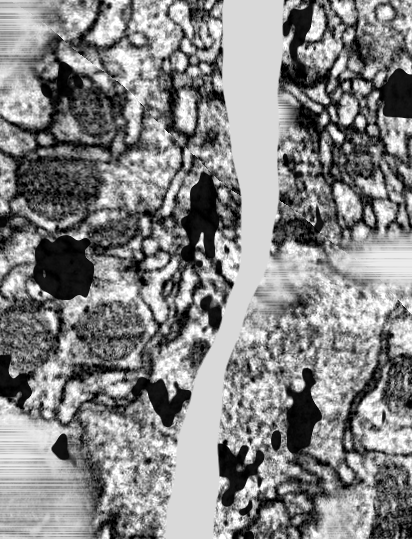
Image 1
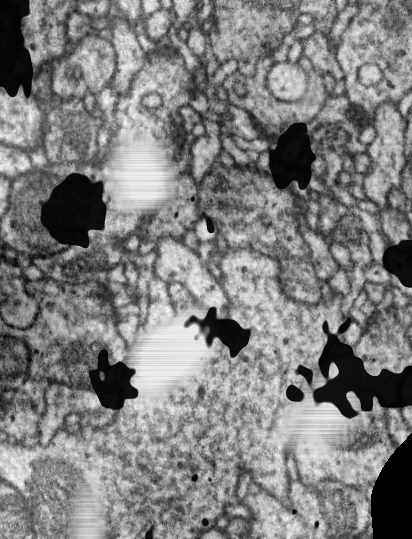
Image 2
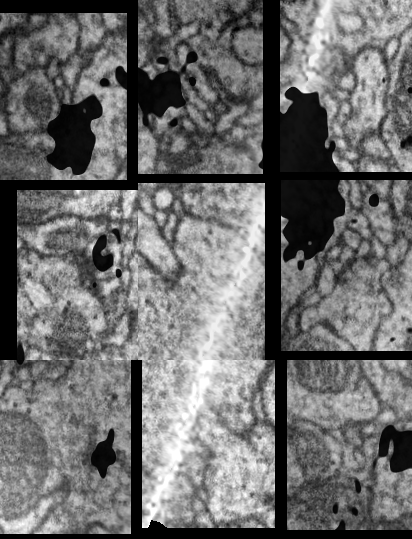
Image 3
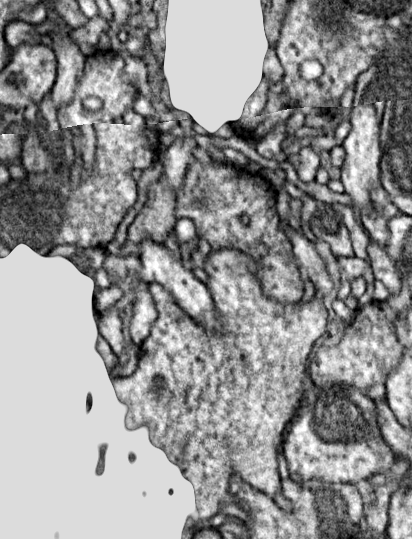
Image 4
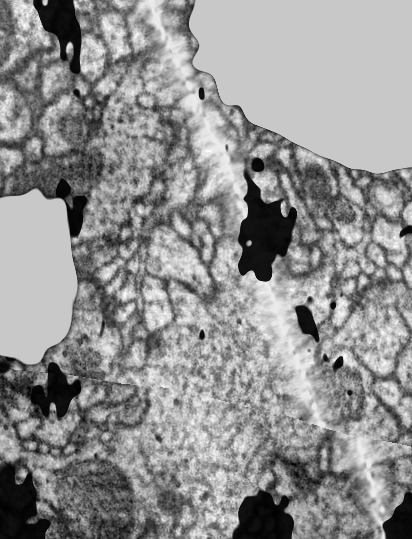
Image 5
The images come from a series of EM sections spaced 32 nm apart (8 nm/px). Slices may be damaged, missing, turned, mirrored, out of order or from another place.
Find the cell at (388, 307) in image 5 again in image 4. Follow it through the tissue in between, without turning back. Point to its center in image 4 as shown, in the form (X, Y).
(371, 352)

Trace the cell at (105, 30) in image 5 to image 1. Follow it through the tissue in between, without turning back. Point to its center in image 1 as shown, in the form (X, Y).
(116, 0)

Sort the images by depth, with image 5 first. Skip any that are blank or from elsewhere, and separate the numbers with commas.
5, 3, 2, 4, 1

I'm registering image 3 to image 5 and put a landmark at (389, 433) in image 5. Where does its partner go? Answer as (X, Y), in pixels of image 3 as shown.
(369, 405)

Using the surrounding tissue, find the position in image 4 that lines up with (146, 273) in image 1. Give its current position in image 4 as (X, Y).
(101, 306)

